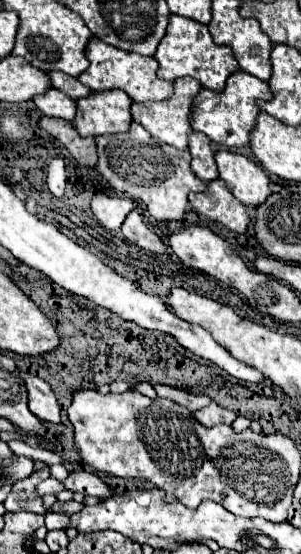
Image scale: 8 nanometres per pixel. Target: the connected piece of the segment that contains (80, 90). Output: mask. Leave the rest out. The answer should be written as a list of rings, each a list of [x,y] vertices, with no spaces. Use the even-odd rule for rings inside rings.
[[[50,71],[48,73],[50,81],[52,81],[52,87],[66,93],[68,97],[72,99],[82,99],[90,93],[90,89],[86,89],[86,85],[82,85],[78,79],[66,75],[66,73],[58,73],[58,71]]]

